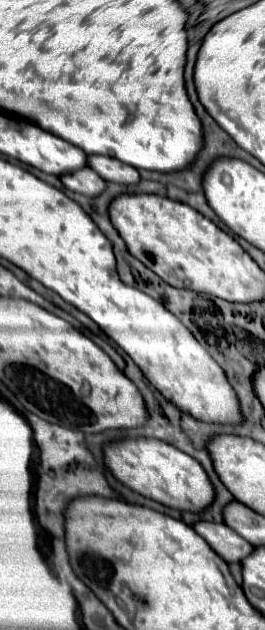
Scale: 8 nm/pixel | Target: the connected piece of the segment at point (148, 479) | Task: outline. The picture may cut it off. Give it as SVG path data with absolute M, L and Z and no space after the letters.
M126 439L106 445L104 449L106 465L114 473L118 481L134 489L136 493L158 501L166 507L188 511L188 513L202 513L206 511L214 499L216 491L214 485L204 471L204 467L184 451L176 449L174 445L168 445L158 439Z

